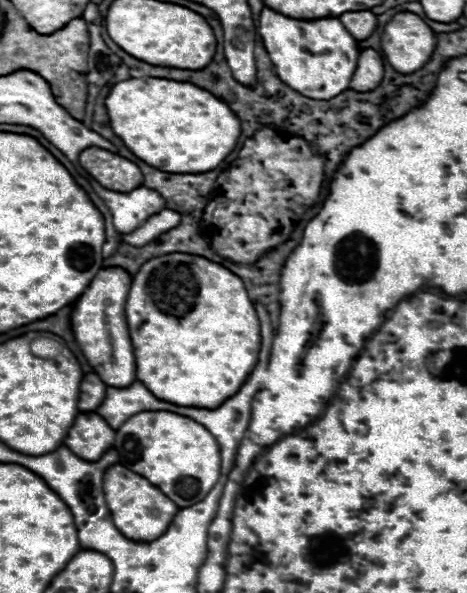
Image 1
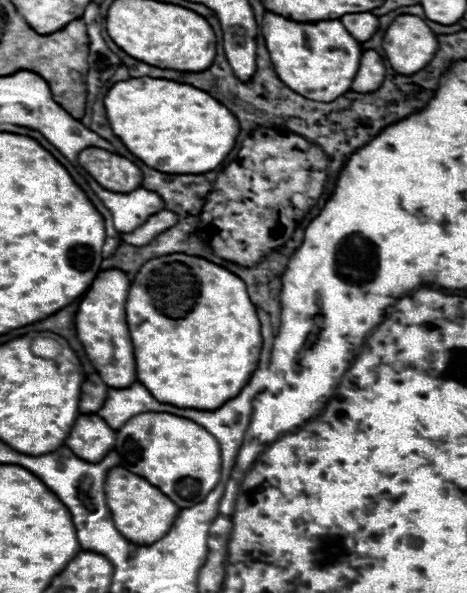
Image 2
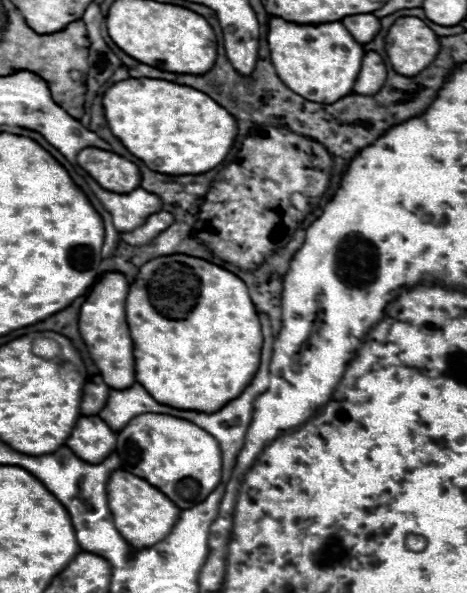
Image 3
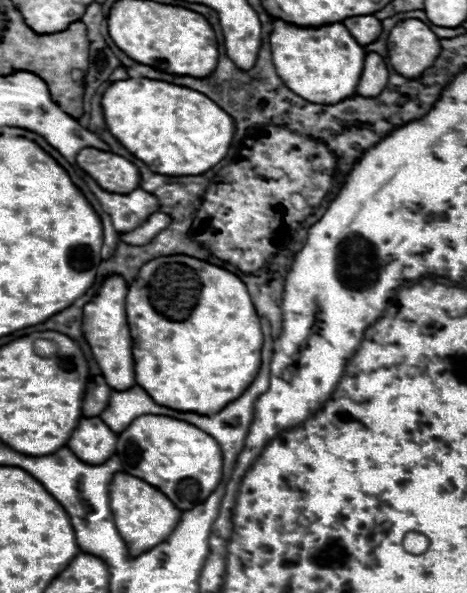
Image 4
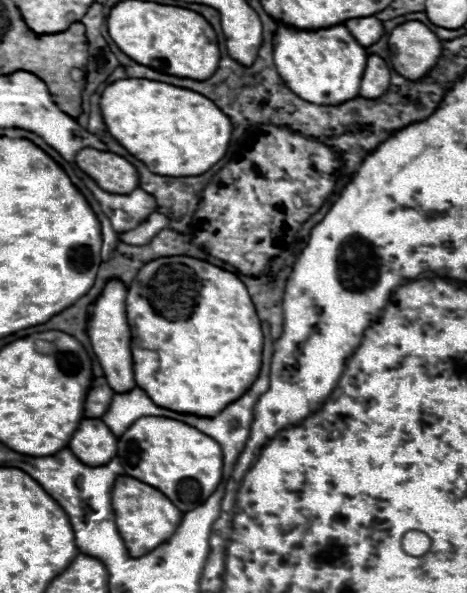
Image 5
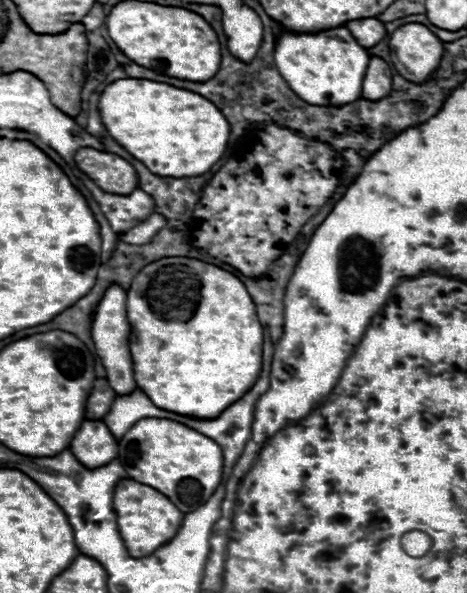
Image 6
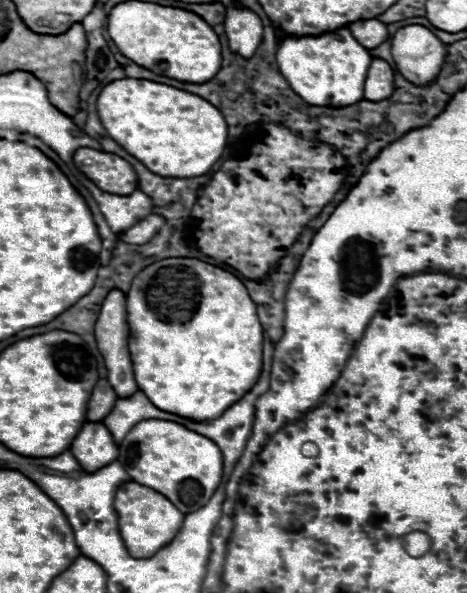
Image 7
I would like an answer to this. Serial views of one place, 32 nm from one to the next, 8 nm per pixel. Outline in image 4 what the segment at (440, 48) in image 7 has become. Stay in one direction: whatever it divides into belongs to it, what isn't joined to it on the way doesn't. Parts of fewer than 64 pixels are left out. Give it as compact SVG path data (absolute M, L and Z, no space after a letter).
M400 20L388 34L388 60L406 78L422 74L436 54L440 54L440 40L422 20Z

